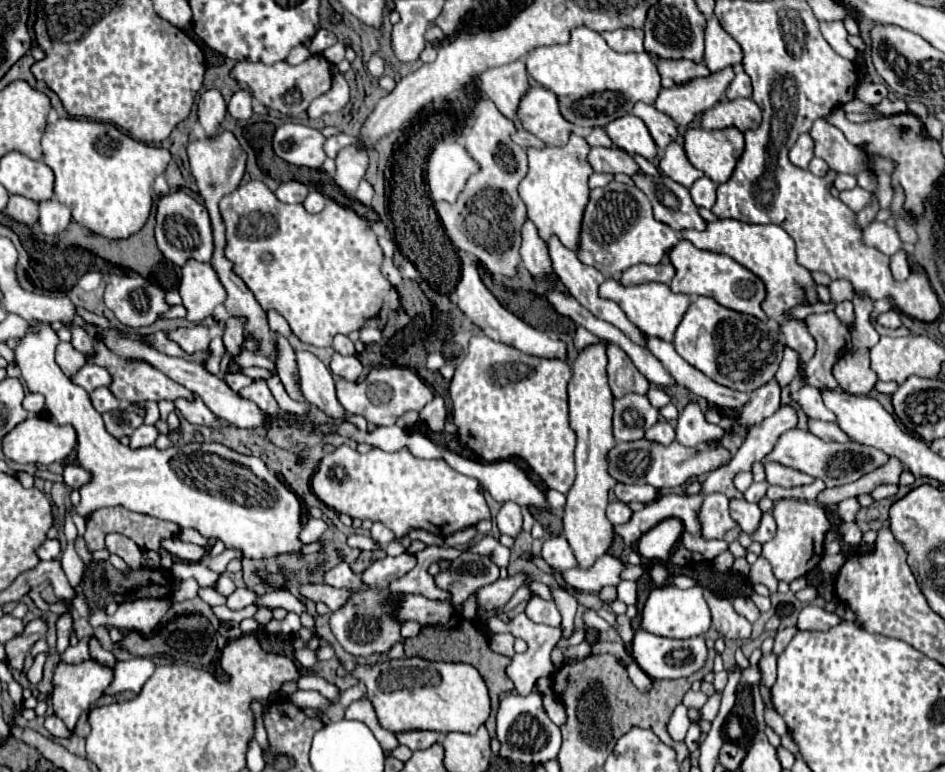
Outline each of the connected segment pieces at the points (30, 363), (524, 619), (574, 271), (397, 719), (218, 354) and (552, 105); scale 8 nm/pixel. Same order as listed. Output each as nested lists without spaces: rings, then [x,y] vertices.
[[[32,322],[26,334],[18,340],[14,348],[14,356],[30,392],[38,392],[46,396],[46,408],[50,410],[52,418],[58,424],[72,424],[78,432],[78,448],[76,448],[78,462],[80,466],[84,466],[94,474],[92,482],[80,488],[80,502],[74,506],[78,516],[88,518],[98,508],[122,504],[132,512],[148,514],[158,520],[168,520],[178,524],[180,528],[196,528],[204,538],[222,540],[228,548],[238,548],[244,552],[246,558],[254,558],[254,560],[272,558],[278,554],[292,554],[294,550],[302,548],[302,542],[298,540],[298,534],[302,528],[300,500],[294,492],[286,490],[286,486],[276,478],[276,474],[272,474],[266,468],[266,464],[260,458],[244,456],[218,442],[186,444],[186,446],[168,448],[168,450],[158,450],[154,446],[132,450],[120,444],[114,436],[106,432],[102,416],[94,410],[88,392],[78,384],[74,384],[54,362],[54,350],[60,342],[56,336],[56,330],[52,330],[52,326],[46,322],[38,322],[38,328],[34,326],[36,322]]]
[[[524,612],[518,614],[514,620],[511,620],[510,623],[506,624],[501,621],[496,616],[491,616],[488,620],[495,620],[495,633],[510,632],[514,636],[520,636],[526,640],[528,644],[528,650],[522,652],[522,654],[516,654],[510,662],[510,666],[506,668],[506,674],[510,678],[514,678],[514,684],[516,684],[516,690],[518,692],[524,692],[524,694],[530,694],[532,692],[532,686],[538,678],[542,676],[550,676],[554,666],[550,662],[550,652],[554,648],[554,644],[560,640],[560,628],[550,628],[550,626],[544,626],[544,624],[536,624],[532,622]]]
[[[550,236],[550,240],[548,240],[546,244],[548,244],[548,256],[550,256],[550,260],[552,260],[552,268],[554,268],[554,272],[558,274],[558,278],[564,282],[564,286],[570,290],[570,294],[572,294],[586,310],[590,310],[596,318],[602,318],[602,320],[614,324],[614,326],[620,328],[632,342],[644,346],[644,334],[626,318],[626,314],[620,310],[620,306],[618,306],[616,302],[604,300],[604,298],[598,296],[598,288],[600,288],[600,284],[604,282],[604,274],[600,274],[596,268],[590,268],[590,266],[582,264],[582,262],[578,260],[576,252],[570,250],[570,248],[566,248],[556,236]]]
[[[400,658],[356,666],[352,670],[352,676],[366,686],[366,698],[372,702],[380,726],[394,734],[410,730],[474,734],[490,714],[488,686],[478,674],[478,670],[470,664],[430,662],[424,658]]]
[[[214,338],[212,342],[210,342],[210,354],[208,354],[208,358],[206,358],[206,370],[210,372],[210,374],[218,374],[220,372],[220,362],[222,362],[222,358],[224,358],[224,344],[222,344],[222,338]]]
[[[532,86],[526,96],[522,96],[518,106],[518,120],[524,130],[532,132],[550,146],[566,144],[572,132],[572,124],[562,118],[558,100],[548,88]]]

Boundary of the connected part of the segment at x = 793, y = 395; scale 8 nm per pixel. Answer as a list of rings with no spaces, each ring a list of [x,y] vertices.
[[[802,386],[796,392],[790,392],[790,402],[798,404],[810,418],[816,420],[828,420],[828,422],[836,422],[836,416],[824,406],[820,390],[814,386]]]

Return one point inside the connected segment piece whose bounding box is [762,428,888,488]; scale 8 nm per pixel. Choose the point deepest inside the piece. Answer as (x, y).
(836, 464)

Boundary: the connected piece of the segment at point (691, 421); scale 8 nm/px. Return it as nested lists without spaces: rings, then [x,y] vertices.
[[[690,402],[676,420],[676,440],[684,446],[696,446],[706,440],[724,440],[726,430],[706,422],[704,412],[696,402]]]

